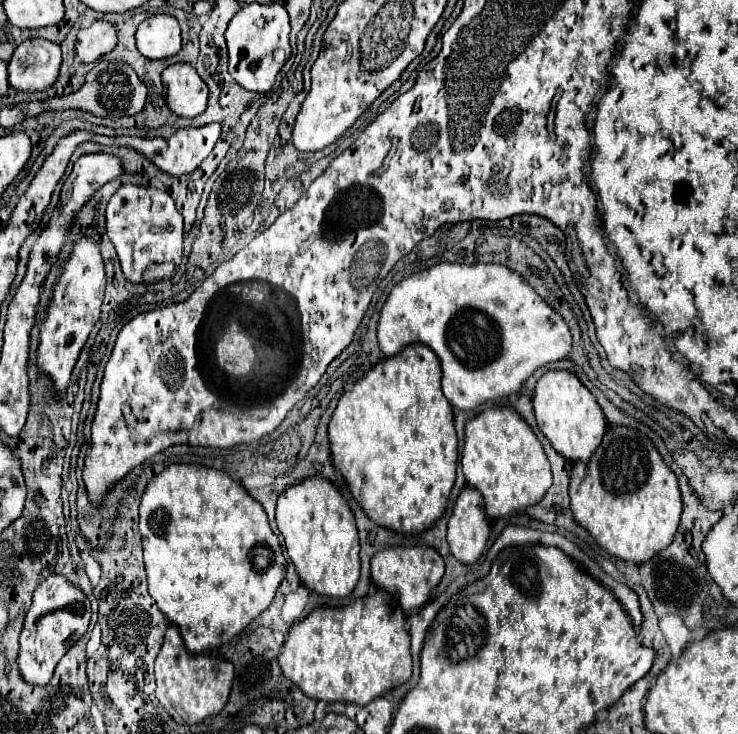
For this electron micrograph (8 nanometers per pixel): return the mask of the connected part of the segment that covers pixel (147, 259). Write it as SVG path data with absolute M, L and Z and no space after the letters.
M136 185L120 187L106 207L106 231L116 247L126 279L134 285L140 285L144 281L144 271L156 263L172 261L176 267L182 263L182 215L178 213L172 197L160 189Z

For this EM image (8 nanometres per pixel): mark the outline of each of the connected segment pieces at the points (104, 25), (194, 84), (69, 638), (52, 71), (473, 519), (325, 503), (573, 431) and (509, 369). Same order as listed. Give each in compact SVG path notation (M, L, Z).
M94 21L90 27L78 31L76 55L80 57L82 63L92 63L102 55L110 53L116 43L118 39L114 25L108 21Z
M174 63L162 71L166 105L180 117L198 117L206 109L208 87L190 63Z
M50 575L34 593L34 601L24 619L24 629L20 635L20 655L18 665L22 677L32 685L46 685L60 659L70 651L70 647L88 631L90 625L90 601L86 595L72 585L64 575Z
M46 39L24 41L8 63L8 85L16 91L42 91L56 81L60 63L60 45Z
M466 485L448 519L448 545L452 555L462 563L476 563L486 547L490 535L488 517L484 511L482 493Z
M314 475L300 483L288 485L276 503L276 523L280 533L284 535L286 551L302 579L302 583L320 595L330 597L346 597L358 583L360 577L360 545L358 545L358 529L354 521L354 513L342 493L324 477Z
M546 371L534 389L534 413L538 429L550 439L554 449L570 461L588 461L594 449L602 443L606 431L606 417L596 405L594 395L570 371Z
M440 263L394 285L380 311L378 343L386 357L396 355L412 343L428 345L440 359L444 397L452 407L466 411L484 401L520 391L522 383L538 367L566 359L572 351L572 333L564 319L554 313L554 309L550 309L520 275L510 273L504 265Z

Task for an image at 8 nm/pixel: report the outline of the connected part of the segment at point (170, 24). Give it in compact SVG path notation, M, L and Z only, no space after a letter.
M152 15L138 25L136 47L146 59L174 57L180 43L180 25L172 15Z

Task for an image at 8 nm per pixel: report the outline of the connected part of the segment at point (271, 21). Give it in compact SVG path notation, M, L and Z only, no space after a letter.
M252 3L242 7L242 11L230 21L226 29L226 45L230 55L230 75L246 91L268 93L280 69L290 59L290 23L288 13L283 5L260 5Z

